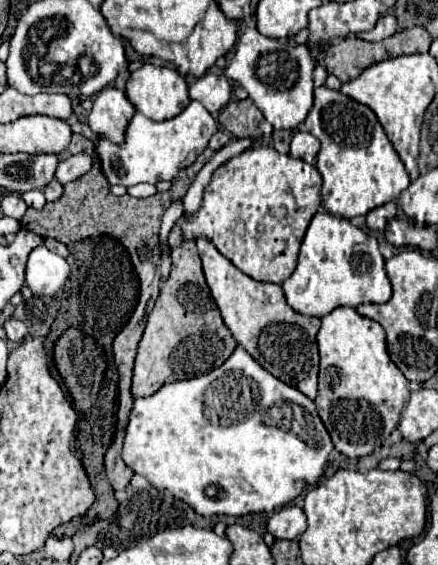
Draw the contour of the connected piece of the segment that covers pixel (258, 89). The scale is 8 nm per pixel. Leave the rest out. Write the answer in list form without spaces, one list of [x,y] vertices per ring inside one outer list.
[[[253,26],[239,36],[235,54],[223,74],[247,90],[265,120],[277,130],[297,128],[313,104],[313,62],[309,50],[305,46],[291,46],[285,40],[265,38]]]

